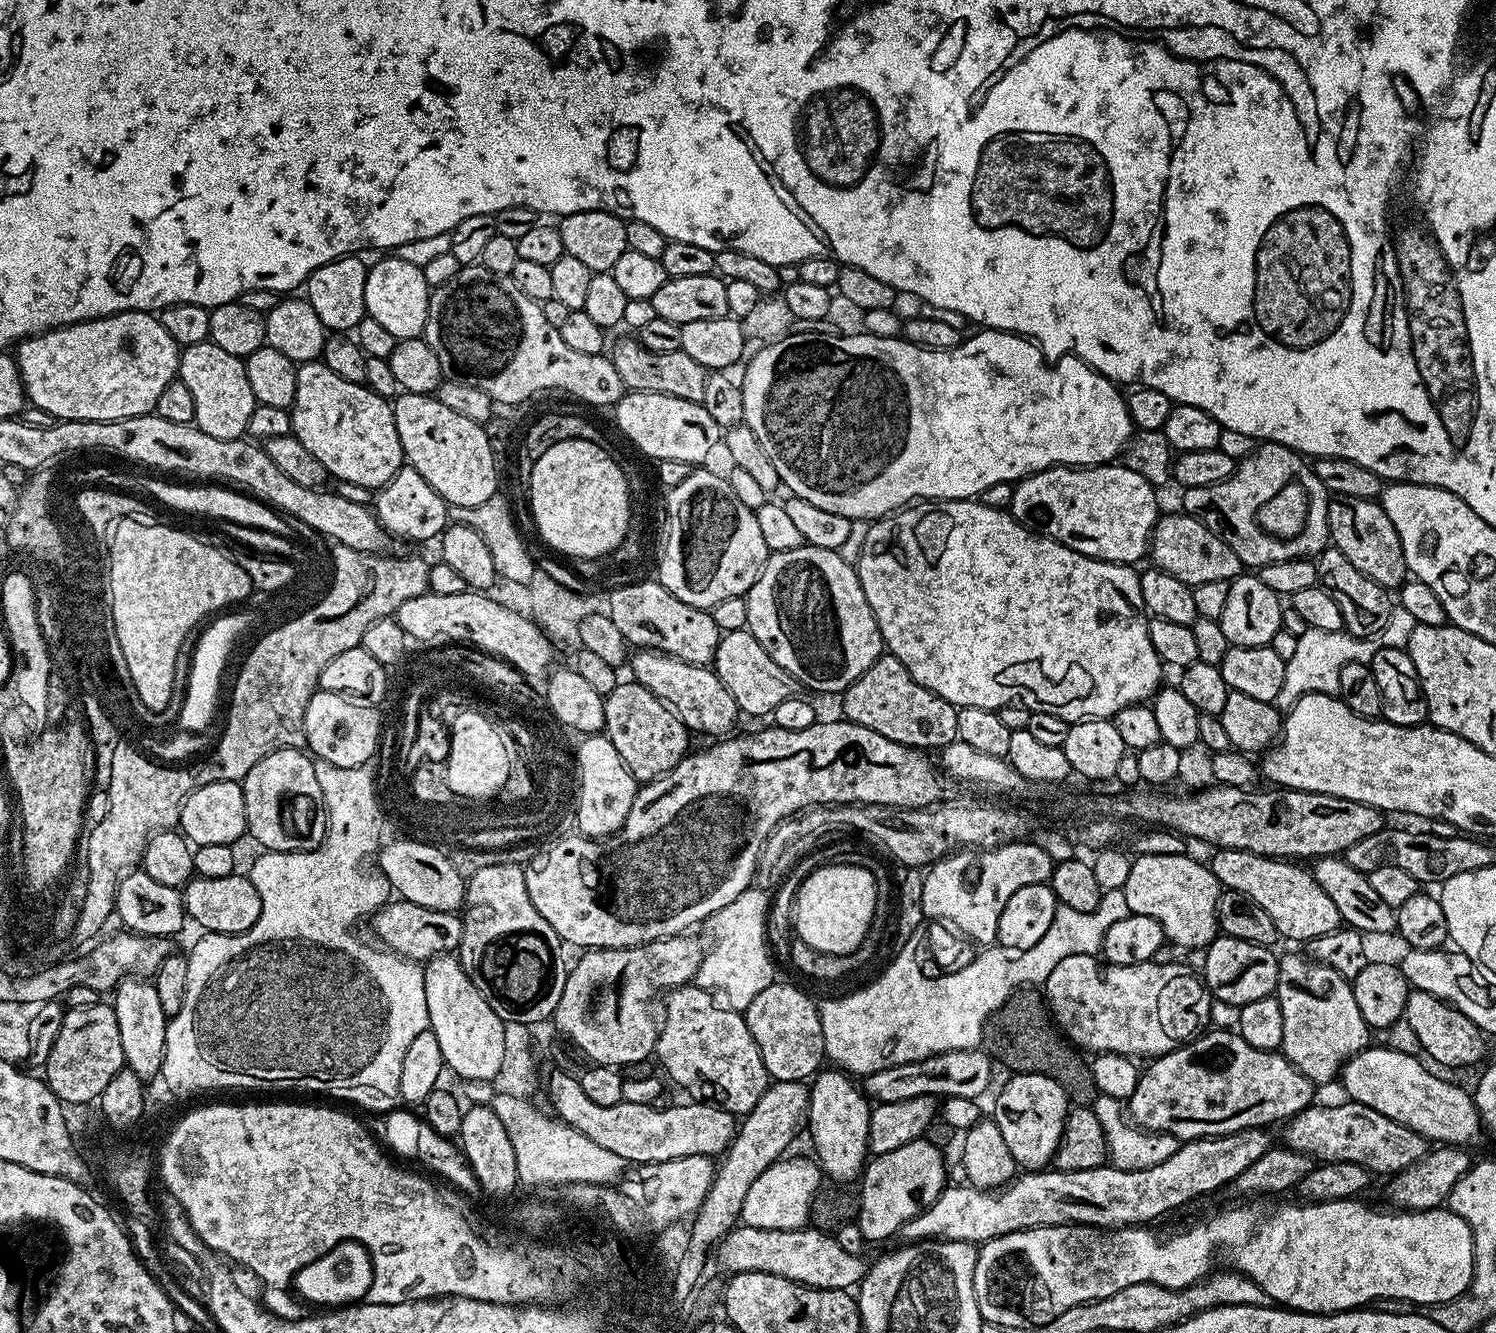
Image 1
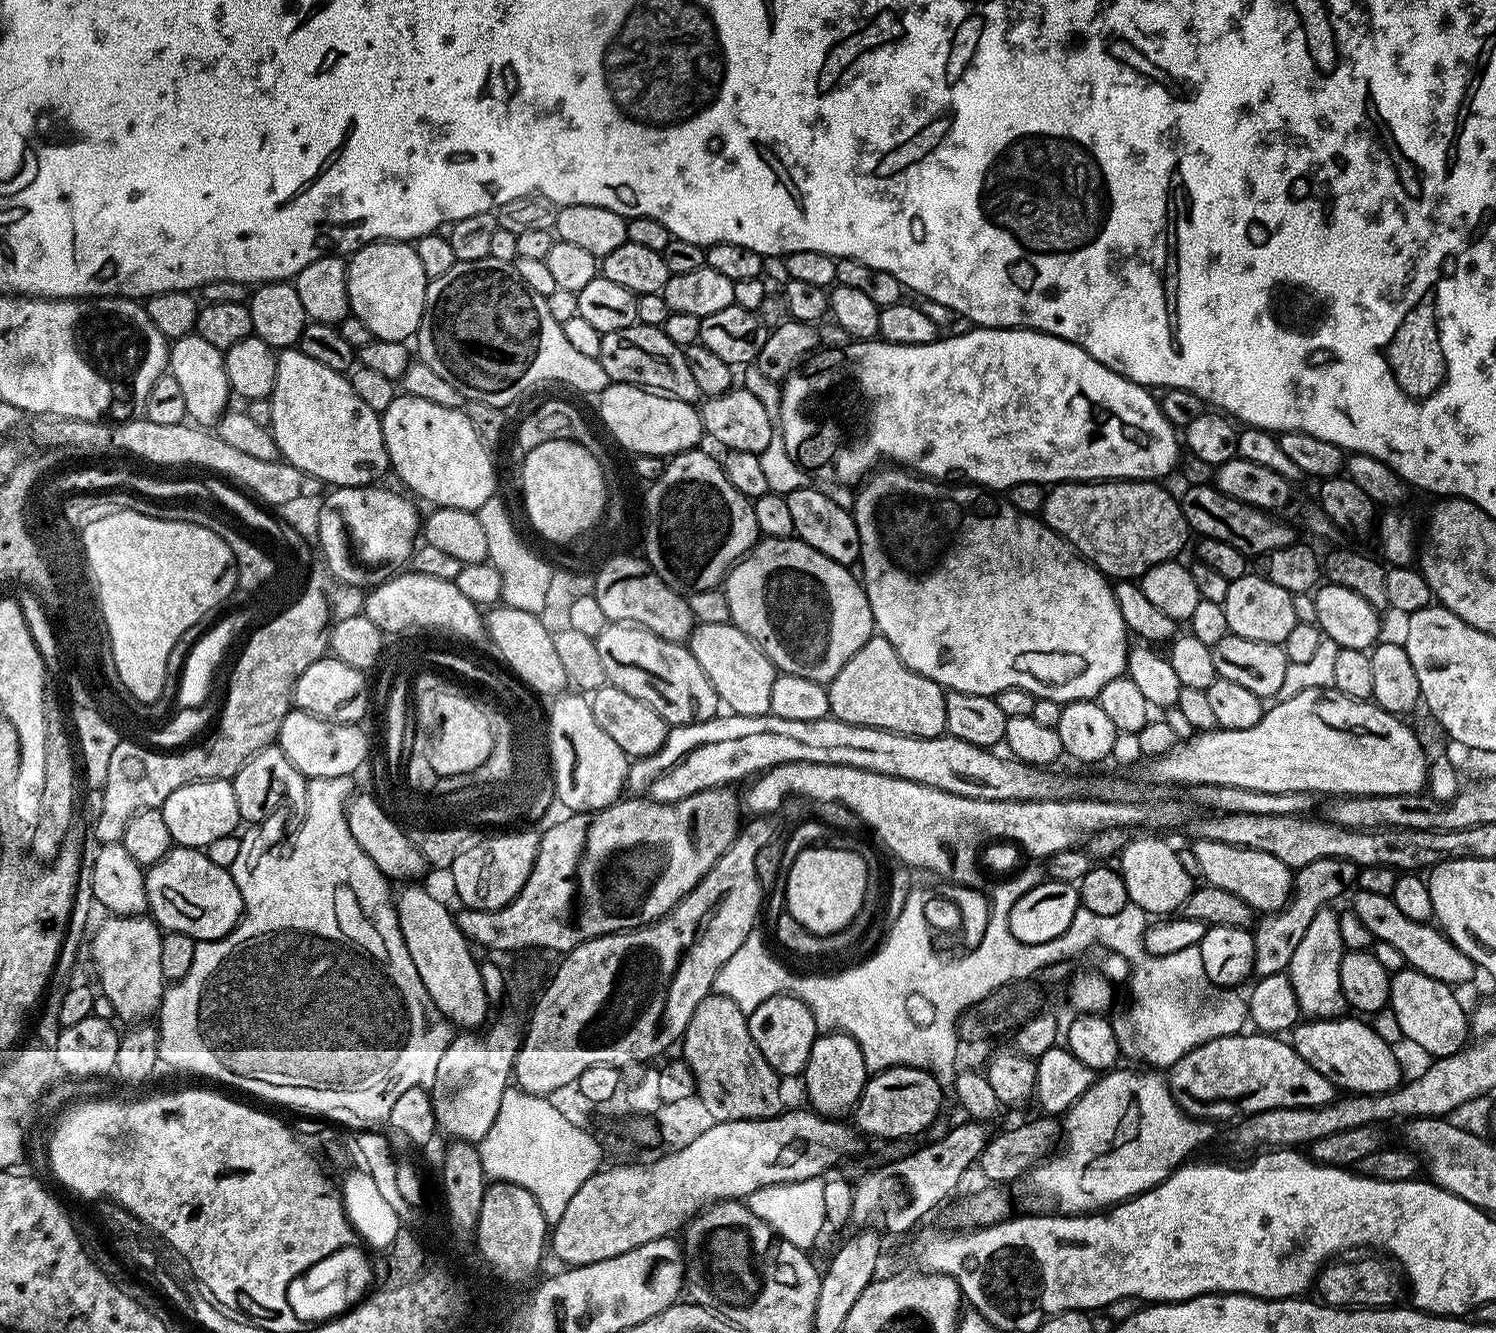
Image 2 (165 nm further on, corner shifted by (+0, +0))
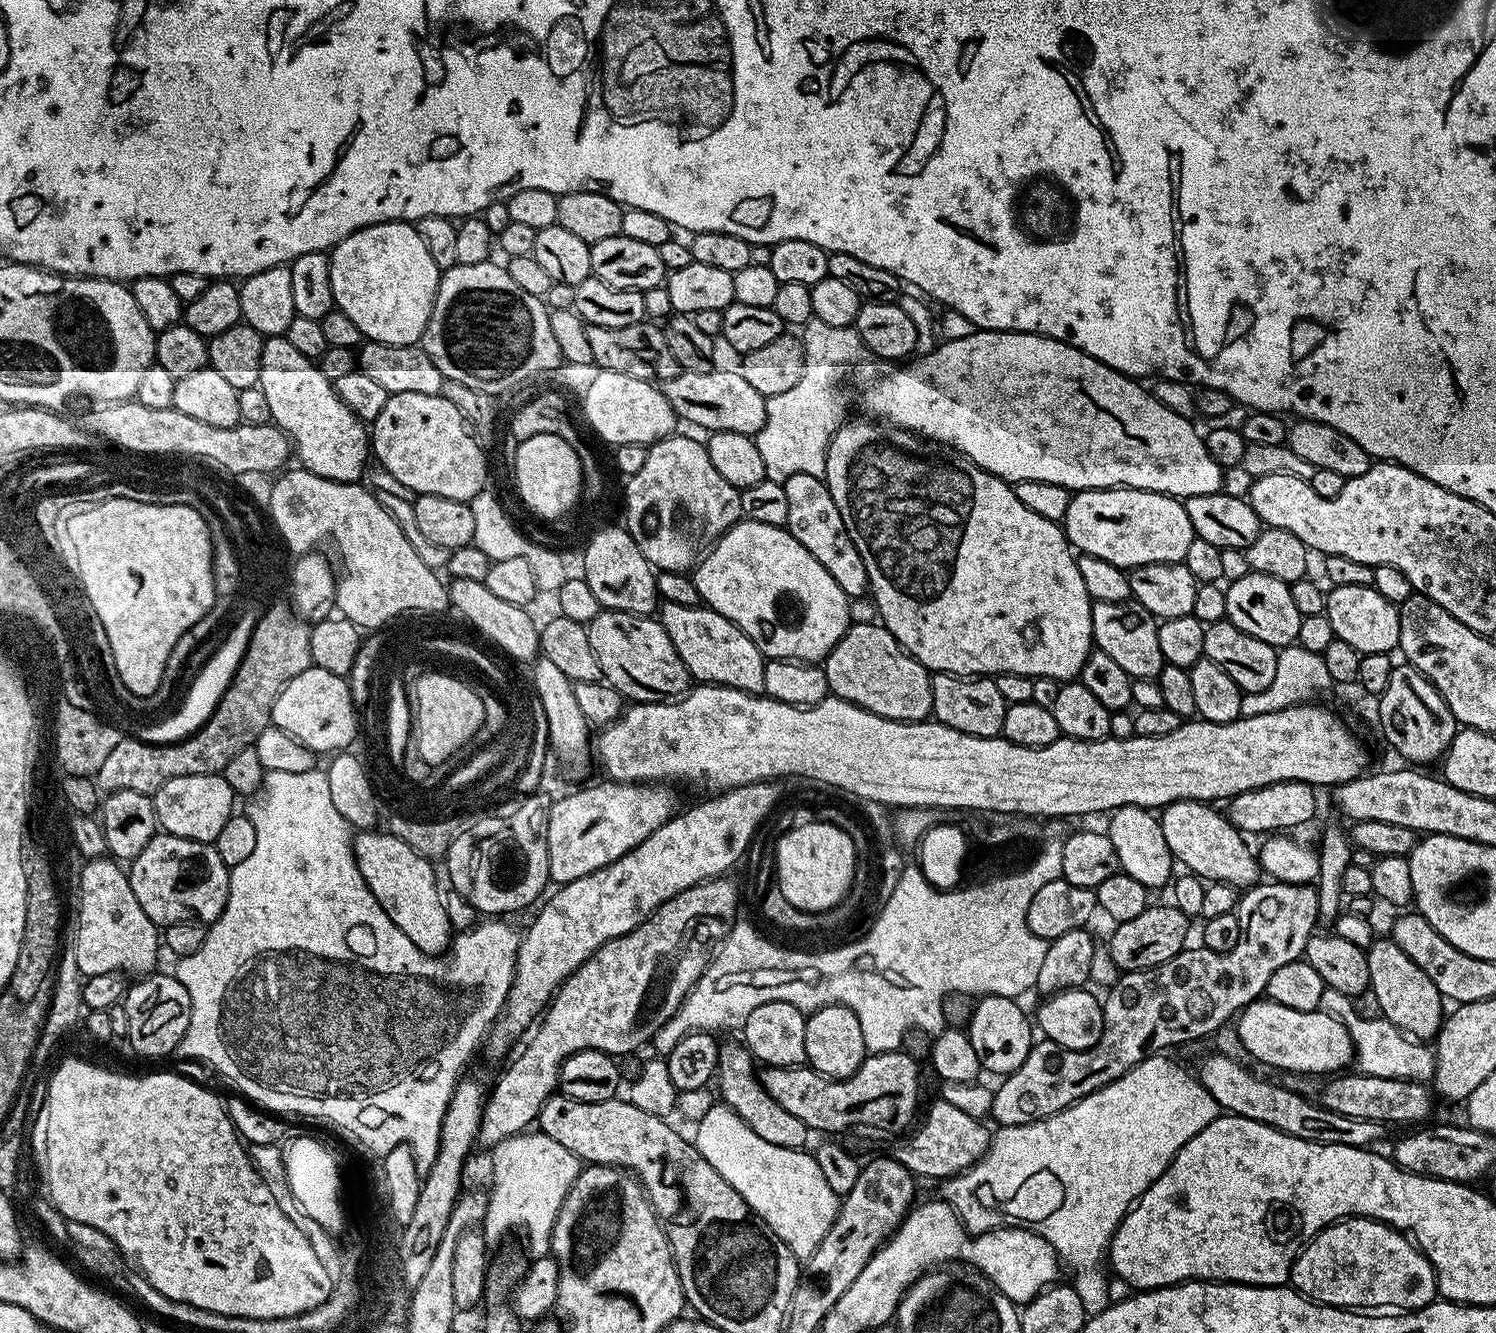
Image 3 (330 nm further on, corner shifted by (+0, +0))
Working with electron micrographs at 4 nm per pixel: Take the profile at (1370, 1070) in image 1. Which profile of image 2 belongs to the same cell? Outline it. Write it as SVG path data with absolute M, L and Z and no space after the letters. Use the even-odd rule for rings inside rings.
M1360 1018L1344 1019L1305 1019L1292 1029L1290 1043L1302 1059L1318 1070L1318 1074L1326 1074L1326 1078L1345 1093L1375 1094L1400 1087L1400 1064L1392 1053L1395 1052L1393 1045L1382 1042L1382 1038L1374 1034L1371 1023L1364 1021L1363 1024Z

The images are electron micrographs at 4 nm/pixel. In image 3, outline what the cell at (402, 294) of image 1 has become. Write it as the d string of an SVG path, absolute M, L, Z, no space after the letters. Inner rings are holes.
M391 220L374 226L366 226L350 234L341 244L331 249L330 286L334 290L334 305L346 318L358 326L361 337L378 344L414 344L424 339L424 331L430 322L436 291L440 285L442 270L434 266L426 250L426 242L418 238L415 227L403 220Z

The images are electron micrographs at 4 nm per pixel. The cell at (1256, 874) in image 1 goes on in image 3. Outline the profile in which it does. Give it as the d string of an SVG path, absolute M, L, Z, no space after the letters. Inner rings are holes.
M1179 800L1167 804L1159 813L1158 819L1162 826L1162 835L1166 838L1166 846L1170 846L1173 861L1177 865L1185 864L1187 871L1199 876L1205 882L1229 884L1237 890L1247 890L1261 879L1262 869L1254 848L1247 844L1245 833L1240 832L1227 818L1223 811L1215 812L1211 803L1202 800Z

